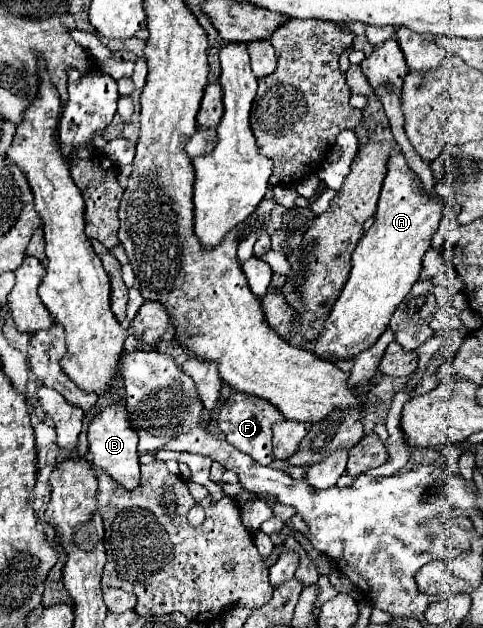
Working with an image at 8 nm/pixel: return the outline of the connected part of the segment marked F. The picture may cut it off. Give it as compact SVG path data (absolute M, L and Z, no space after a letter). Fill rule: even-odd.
M234 391L222 405L216 421L220 431L226 435L226 441L232 443L232 447L250 455L260 465L270 465L272 463L272 425L282 419L284 419L282 413L266 399Z

